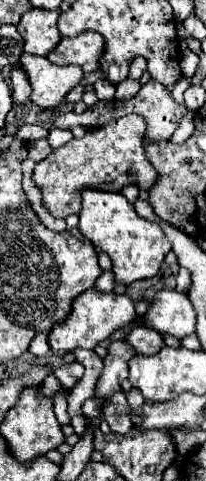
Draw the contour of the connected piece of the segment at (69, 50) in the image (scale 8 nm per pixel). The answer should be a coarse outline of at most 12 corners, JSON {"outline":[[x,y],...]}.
{"outline":[[87,31],[63,37],[47,55],[55,65],[99,71],[103,35]]}

